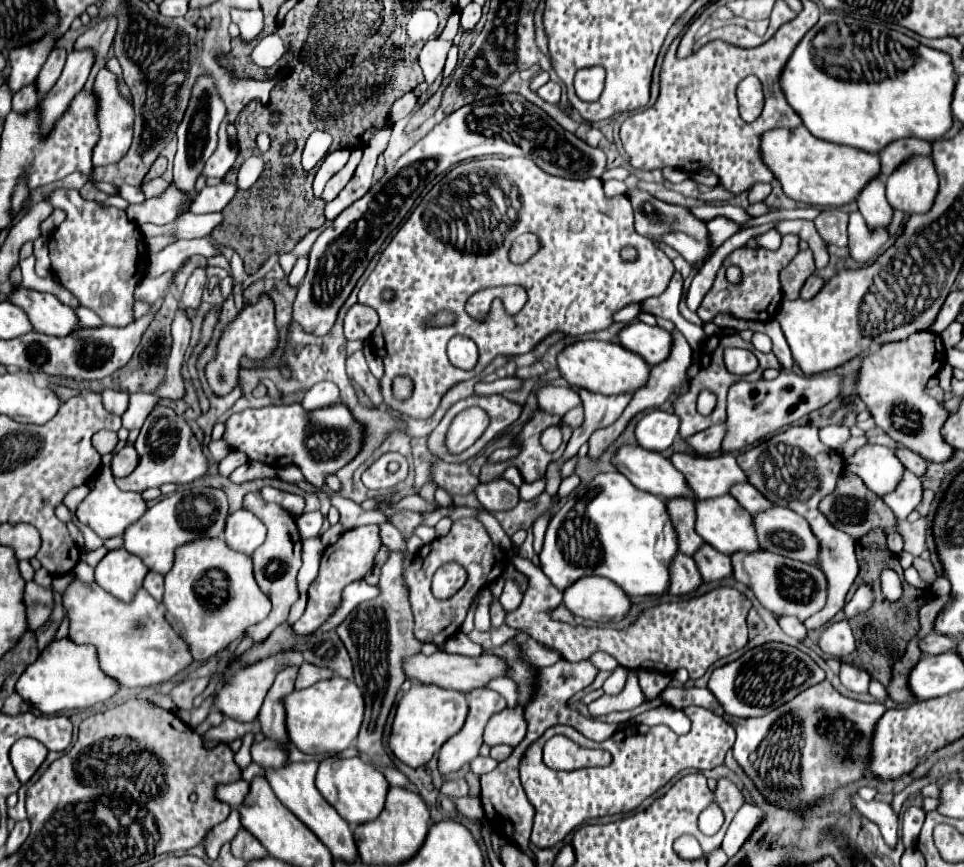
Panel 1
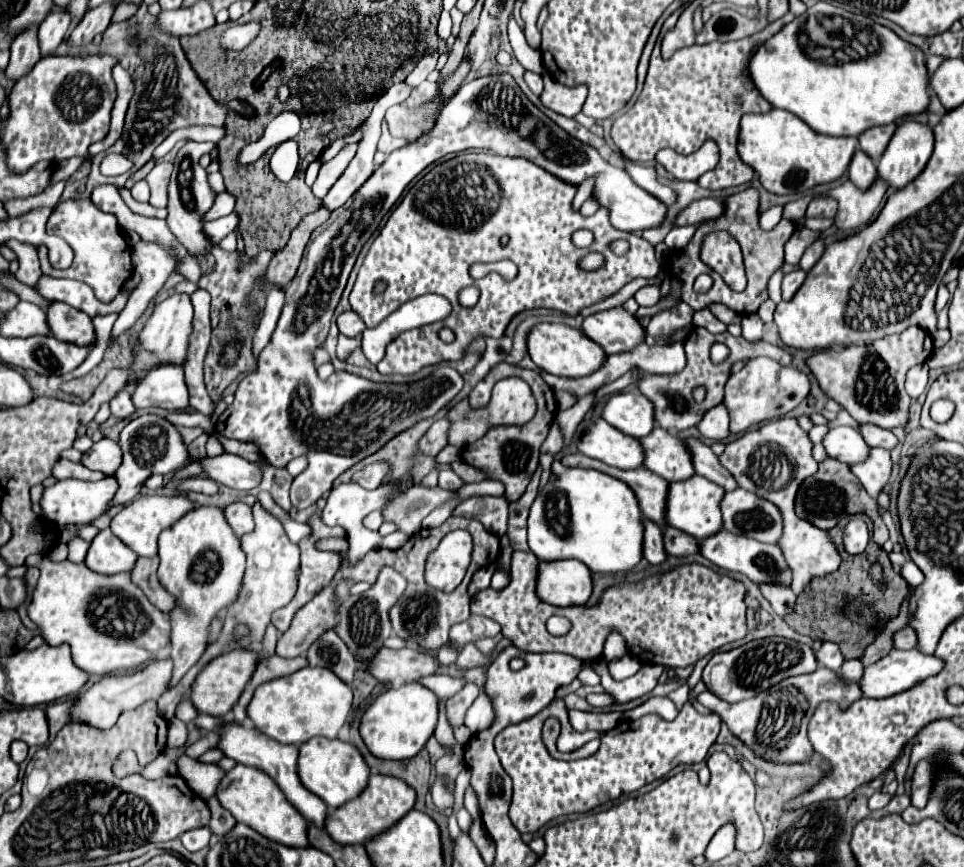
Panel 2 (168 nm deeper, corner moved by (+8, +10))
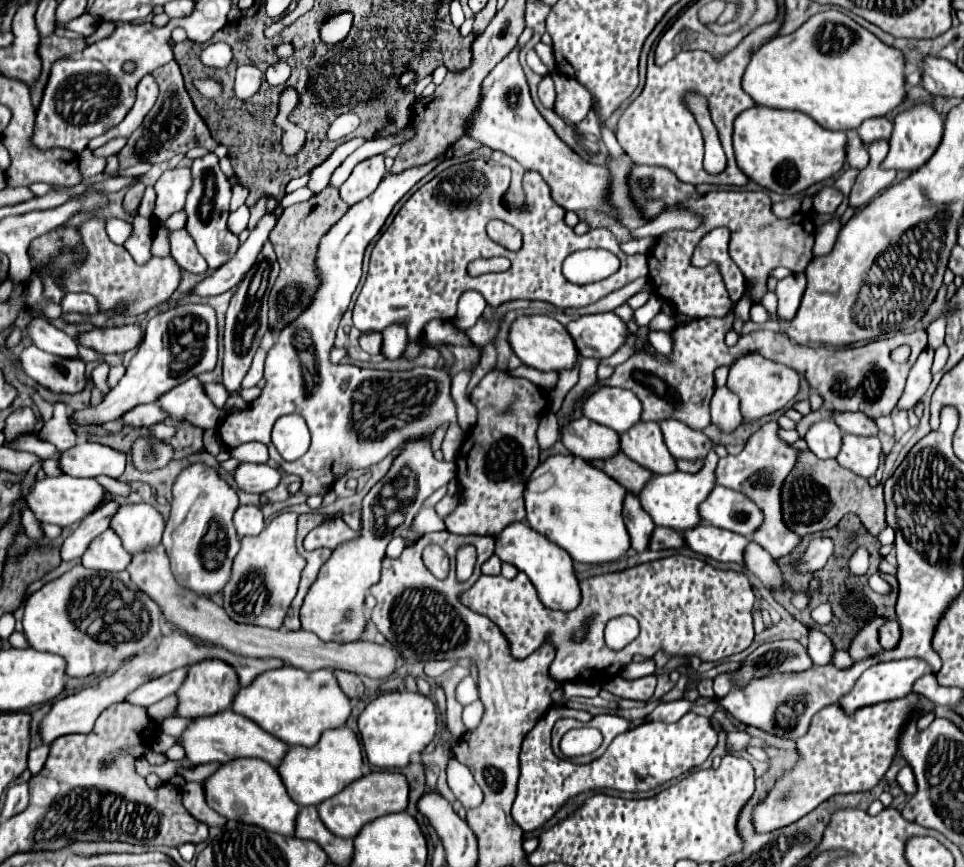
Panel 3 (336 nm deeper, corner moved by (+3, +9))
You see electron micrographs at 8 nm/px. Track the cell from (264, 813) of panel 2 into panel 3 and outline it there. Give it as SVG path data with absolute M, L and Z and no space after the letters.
M230 760L228 764L220 764L220 768L212 776L208 776L202 786L208 806L226 820L240 820L256 824L268 832L294 836L294 824L300 806L288 796L280 776L276 774L276 768L272 768L268 762Z

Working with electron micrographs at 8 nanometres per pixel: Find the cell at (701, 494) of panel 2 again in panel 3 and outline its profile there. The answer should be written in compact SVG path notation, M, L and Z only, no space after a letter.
M712 450L706 458L704 468L698 474L684 474L684 472L670 472L670 474L664 474L664 476L654 474L652 480L648 480L648 484L644 484L638 498L640 498L642 508L652 516L656 526L666 526L666 528L674 528L674 530L684 532L684 530L700 524L698 504L714 488L716 462L718 462L718 456L714 456L714 450Z

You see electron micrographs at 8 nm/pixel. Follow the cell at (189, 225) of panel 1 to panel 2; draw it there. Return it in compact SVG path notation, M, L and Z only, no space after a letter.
M227 191L219 193L215 197L215 203L213 203L211 211L205 215L205 221L213 221L213 219L219 219L223 215L229 215L233 211L233 205L235 205L235 197L231 197Z

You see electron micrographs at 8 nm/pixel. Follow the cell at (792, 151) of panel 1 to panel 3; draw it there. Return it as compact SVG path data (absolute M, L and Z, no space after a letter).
M754 106L736 116L732 134L738 168L766 190L794 196L808 186L830 178L846 158L846 134L820 128L808 114Z

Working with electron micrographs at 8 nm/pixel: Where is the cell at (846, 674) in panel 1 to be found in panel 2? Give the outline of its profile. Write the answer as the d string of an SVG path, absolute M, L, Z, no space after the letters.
M829 641L823 643L821 649L819 649L815 655L817 655L819 667L827 667L827 669L831 669L831 671L839 671L841 665L845 663L839 647L837 647L835 643L829 643Z

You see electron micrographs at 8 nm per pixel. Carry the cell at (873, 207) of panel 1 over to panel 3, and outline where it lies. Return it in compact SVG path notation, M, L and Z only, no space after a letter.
M852 130L852 132L846 132L848 136L848 144L846 144L846 160L852 168L858 168L862 170L866 164L868 164L868 146L860 140L858 132Z

